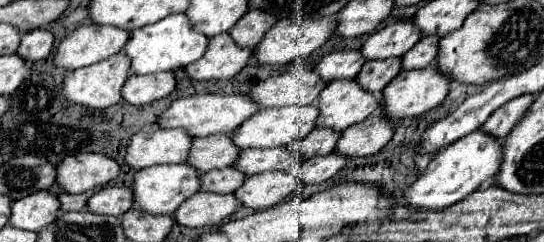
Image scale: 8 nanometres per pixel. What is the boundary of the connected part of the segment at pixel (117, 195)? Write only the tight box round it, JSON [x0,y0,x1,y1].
[86,185,132,215]

